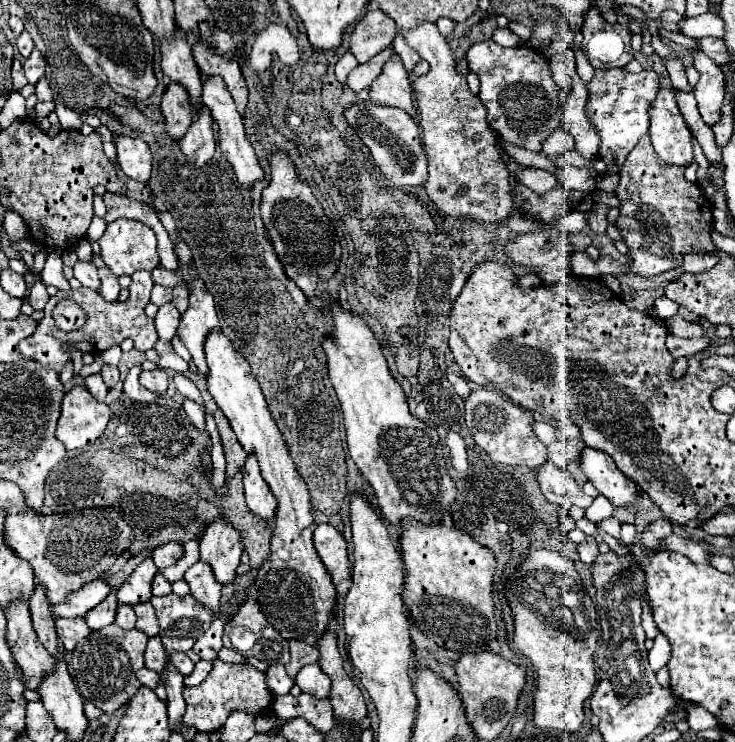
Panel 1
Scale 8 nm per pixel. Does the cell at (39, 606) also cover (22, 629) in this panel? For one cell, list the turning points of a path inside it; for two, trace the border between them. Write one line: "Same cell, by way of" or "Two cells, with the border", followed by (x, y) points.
Two cells, with the border (29, 601), (30, 616), (38, 640), (41, 642), (41, 645), (44, 646), (44, 648), (48, 650), (48, 652), (53, 657), (55, 657)

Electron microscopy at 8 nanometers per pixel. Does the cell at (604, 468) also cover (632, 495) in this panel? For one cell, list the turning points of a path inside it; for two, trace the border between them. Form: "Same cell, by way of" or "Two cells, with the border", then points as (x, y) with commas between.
Same cell, by way of (620, 483)

